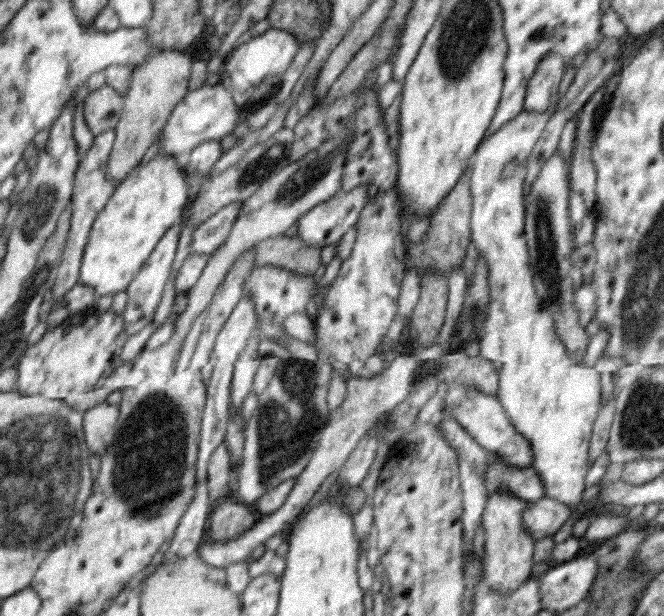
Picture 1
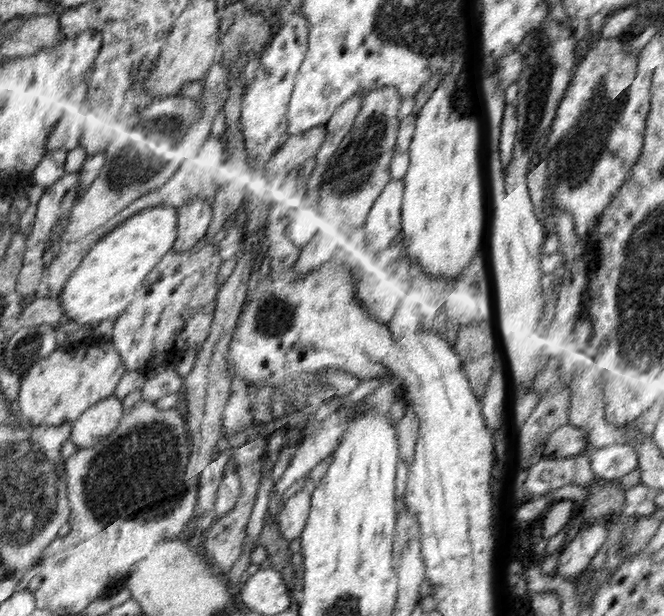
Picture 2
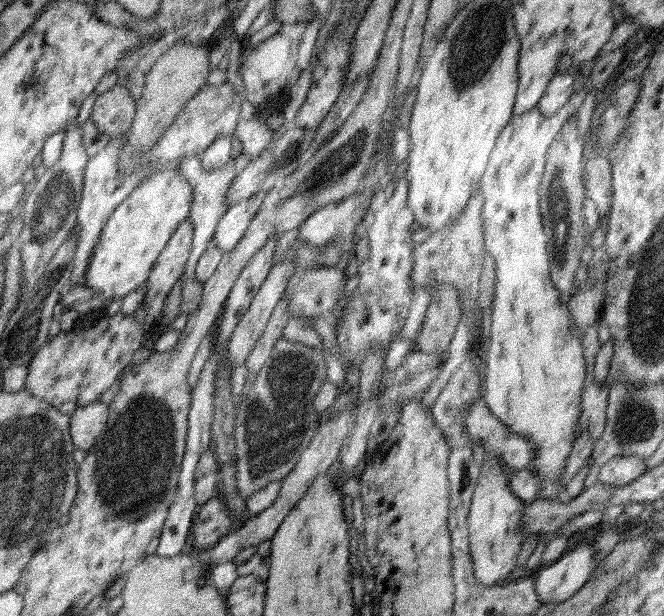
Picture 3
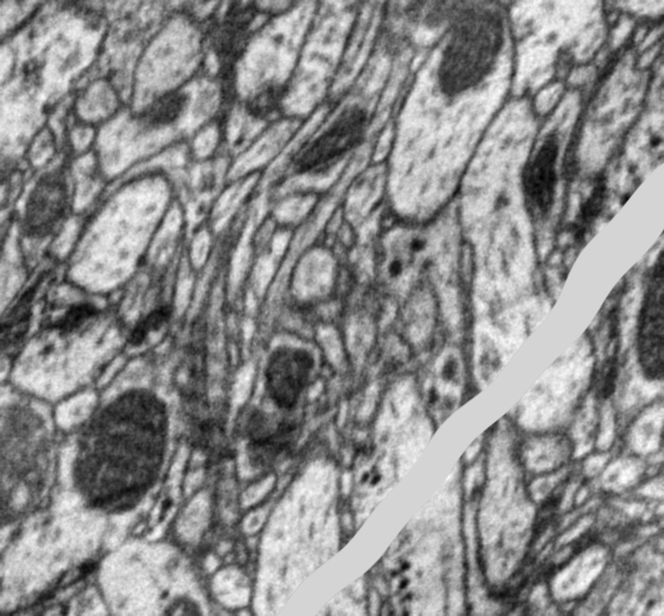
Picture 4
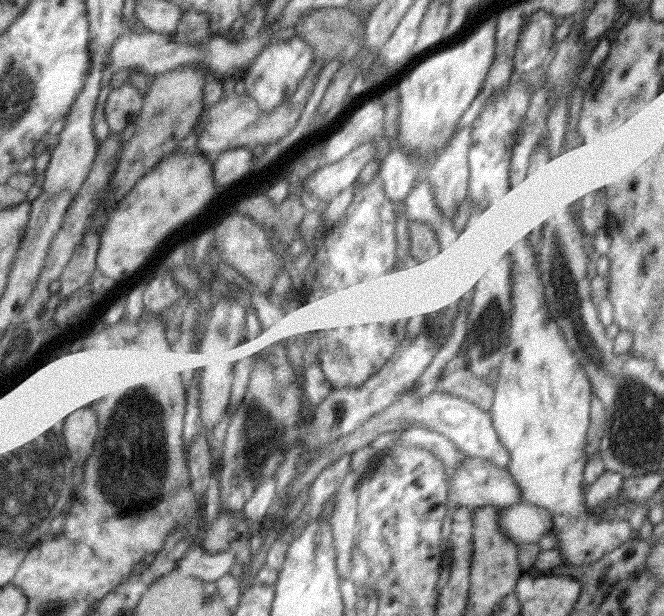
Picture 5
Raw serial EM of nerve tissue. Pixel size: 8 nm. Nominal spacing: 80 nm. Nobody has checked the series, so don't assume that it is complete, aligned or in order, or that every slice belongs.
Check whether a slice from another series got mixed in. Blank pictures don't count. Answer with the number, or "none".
none

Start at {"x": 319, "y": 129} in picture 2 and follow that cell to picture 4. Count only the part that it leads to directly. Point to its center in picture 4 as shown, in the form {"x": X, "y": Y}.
{"x": 276, "y": 137}

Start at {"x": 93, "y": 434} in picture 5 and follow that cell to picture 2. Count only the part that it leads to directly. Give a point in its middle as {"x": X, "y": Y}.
{"x": 98, "y": 422}

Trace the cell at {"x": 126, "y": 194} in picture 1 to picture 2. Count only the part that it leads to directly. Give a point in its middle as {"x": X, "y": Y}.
{"x": 102, "y": 288}

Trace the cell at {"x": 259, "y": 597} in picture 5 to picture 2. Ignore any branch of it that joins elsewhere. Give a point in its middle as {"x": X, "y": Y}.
{"x": 266, "y": 594}

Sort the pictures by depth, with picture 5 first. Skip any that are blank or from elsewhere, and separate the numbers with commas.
5, 1, 3, 4, 2

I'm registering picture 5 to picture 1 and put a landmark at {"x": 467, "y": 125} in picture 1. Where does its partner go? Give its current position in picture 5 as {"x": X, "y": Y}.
{"x": 460, "y": 93}

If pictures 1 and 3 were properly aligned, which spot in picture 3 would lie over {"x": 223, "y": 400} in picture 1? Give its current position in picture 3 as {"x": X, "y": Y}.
{"x": 210, "y": 401}

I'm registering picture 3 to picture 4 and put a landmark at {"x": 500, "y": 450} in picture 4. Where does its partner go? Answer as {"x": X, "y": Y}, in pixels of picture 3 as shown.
{"x": 490, "y": 442}

